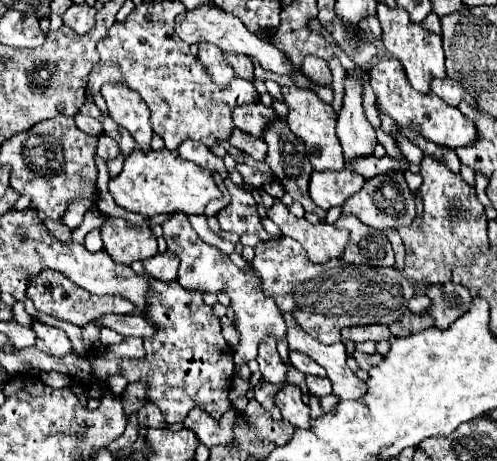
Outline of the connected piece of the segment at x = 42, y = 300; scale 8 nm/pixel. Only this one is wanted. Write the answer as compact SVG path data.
M42 270L38 276L34 276L32 282L28 284L26 298L30 298L34 302L38 312L56 316L56 318L72 322L76 326L86 326L88 322L92 322L104 314L132 314L134 312L134 304L130 300L126 300L124 296L92 296L84 288L78 288L64 274L54 272L54 270Z

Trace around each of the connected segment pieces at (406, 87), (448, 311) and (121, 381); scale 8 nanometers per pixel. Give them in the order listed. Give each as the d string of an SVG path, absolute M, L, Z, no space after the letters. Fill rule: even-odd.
M396 58L380 60L374 66L370 70L370 84L376 92L376 102L380 104L380 108L402 128L408 126L408 128L420 132L422 136L426 136L428 140L432 140L440 146L448 146L452 150L460 148L460 146L468 146L478 140L478 130L476 130L474 122L470 122L458 108L442 102L432 90L430 92L414 90L406 78L406 72L402 70L402 64Z
M454 282L430 286L426 294L432 298L432 306L428 314L434 316L436 328L440 330L450 328L450 324L456 318L460 318L470 308L470 302L472 302L470 292L464 286L454 284Z
M111 375L109 377L109 389L115 395L120 397L127 387L128 381L120 375Z

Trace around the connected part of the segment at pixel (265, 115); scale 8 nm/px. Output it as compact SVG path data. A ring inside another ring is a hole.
M260 100L236 106L232 110L234 126L258 138L262 136L262 128L266 128L266 120L270 120L270 116L274 116L274 110L264 106Z

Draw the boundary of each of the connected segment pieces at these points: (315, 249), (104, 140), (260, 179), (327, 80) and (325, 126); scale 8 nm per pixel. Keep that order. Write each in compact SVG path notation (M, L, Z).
M276 200L274 206L266 210L266 216L280 228L284 236L300 242L314 264L324 264L324 260L340 258L344 254L348 244L346 230L338 230L326 222L310 224L306 218L296 218L280 200Z
M104 134L98 136L98 142L96 142L96 154L98 154L100 158L112 160L112 158L118 156L118 152L120 152L118 142L114 142L110 136L104 136Z
M238 163L236 170L241 174L245 183L261 188L265 183L273 181L271 175L259 172L247 164Z
M308 54L302 62L302 70L306 72L306 76L310 76L310 80L314 80L318 84L324 84L324 86L332 84L332 74L328 70L328 64L326 64L326 60L322 60L318 56Z
M284 86L282 94L284 94L284 102L290 108L290 112L286 116L290 130L294 130L294 134L306 144L306 154L310 156L312 168L314 170L342 170L344 156L342 156L342 148L340 148L340 140L336 136L338 114L334 112L334 108L330 104L322 102L314 90Z

